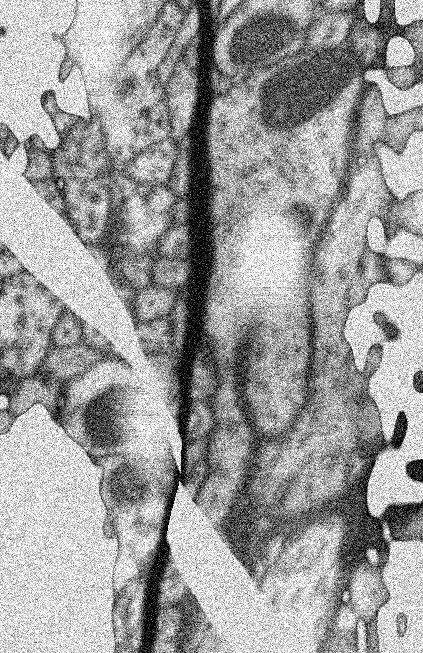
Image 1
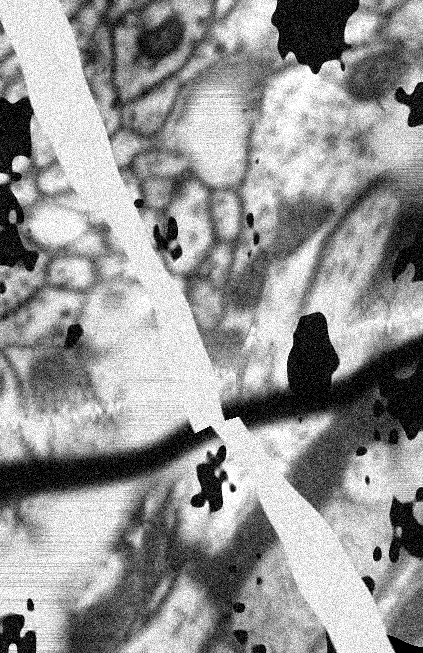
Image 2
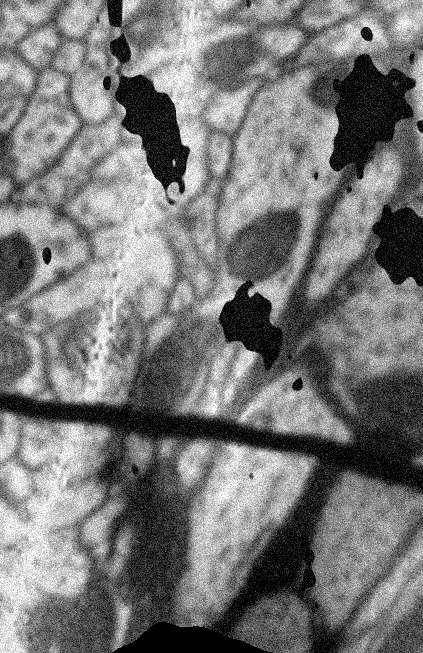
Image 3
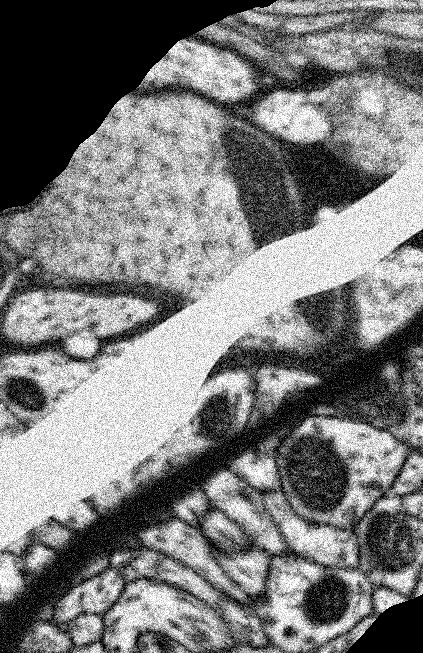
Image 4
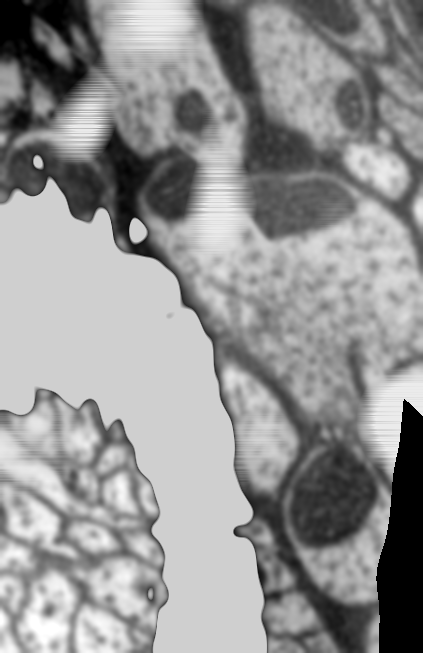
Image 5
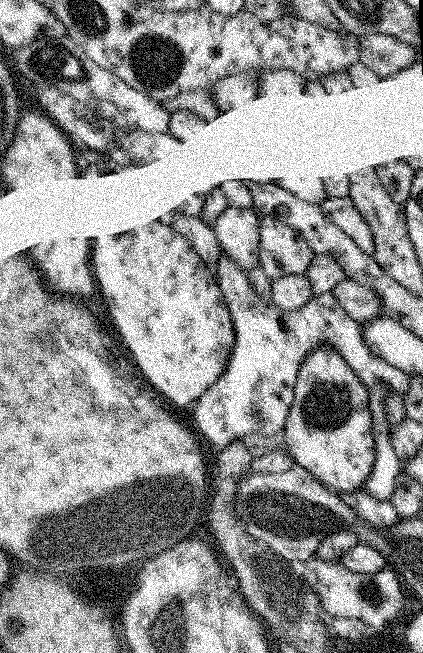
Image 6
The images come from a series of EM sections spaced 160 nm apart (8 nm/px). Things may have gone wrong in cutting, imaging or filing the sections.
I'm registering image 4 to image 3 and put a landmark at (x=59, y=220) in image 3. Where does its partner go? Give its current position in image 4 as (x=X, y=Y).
(x=261, y=589)

